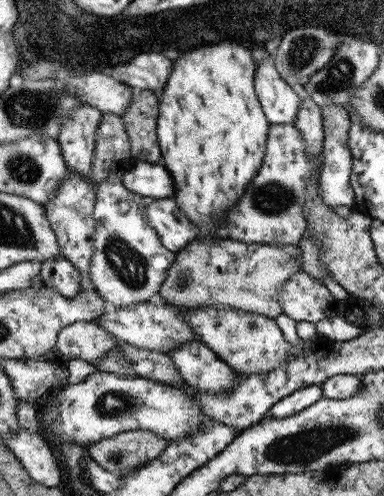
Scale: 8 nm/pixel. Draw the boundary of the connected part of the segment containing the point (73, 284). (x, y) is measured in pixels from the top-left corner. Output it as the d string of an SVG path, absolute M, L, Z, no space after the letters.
M62 255L44 260L39 275L44 286L56 288L64 296L75 296L80 291L82 274Z

